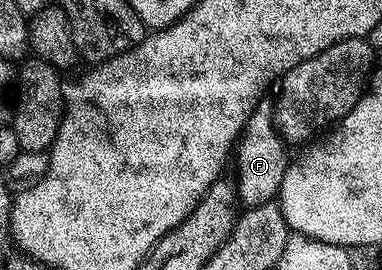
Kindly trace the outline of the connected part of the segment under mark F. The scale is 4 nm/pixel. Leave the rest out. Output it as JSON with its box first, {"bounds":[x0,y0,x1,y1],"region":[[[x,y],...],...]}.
{"bounds":[233,99,289,206],"region":[[[264,99],[255,108],[253,115],[249,115],[233,153],[233,165],[235,161],[233,181],[237,186],[238,200],[244,206],[264,205],[278,198],[281,179],[285,179],[285,171],[289,164],[286,148],[288,149],[288,146],[275,128],[272,102]]]}

